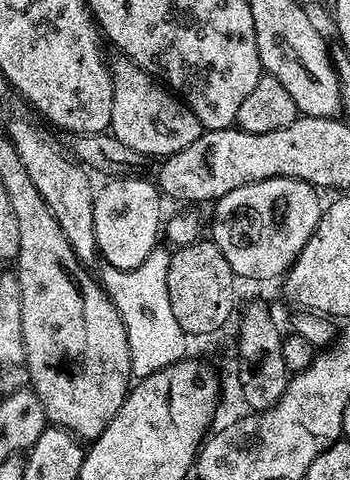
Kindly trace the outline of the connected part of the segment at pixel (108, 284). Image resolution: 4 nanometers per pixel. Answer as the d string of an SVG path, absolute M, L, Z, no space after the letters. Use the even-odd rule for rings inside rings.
M156 247L141 265L133 270L104 266L99 279L104 292L111 298L123 325L127 328L130 345L131 372L139 379L155 374L165 366L180 360L186 353L187 334L177 323L169 302L168 267L170 252Z

